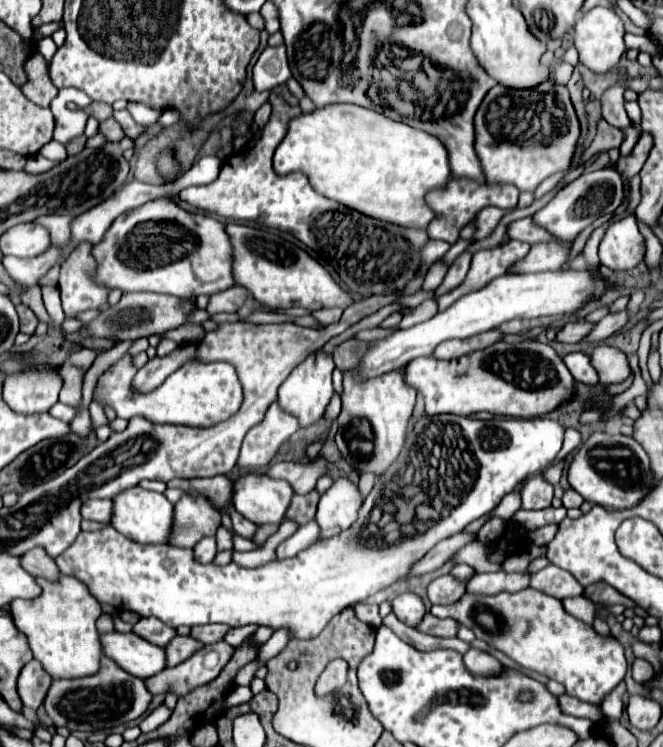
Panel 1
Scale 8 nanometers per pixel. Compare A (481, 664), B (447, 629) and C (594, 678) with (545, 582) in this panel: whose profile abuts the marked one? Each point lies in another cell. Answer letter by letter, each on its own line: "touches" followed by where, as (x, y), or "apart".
A: apart
B: apart
C: touches (545, 593)

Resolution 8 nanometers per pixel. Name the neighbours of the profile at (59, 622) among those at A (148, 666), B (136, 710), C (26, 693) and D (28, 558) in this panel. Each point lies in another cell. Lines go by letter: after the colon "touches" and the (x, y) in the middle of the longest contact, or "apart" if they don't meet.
A: touches (100, 644)
B: touches (81, 676)
C: touches (43, 667)
D: touches (47, 578)

